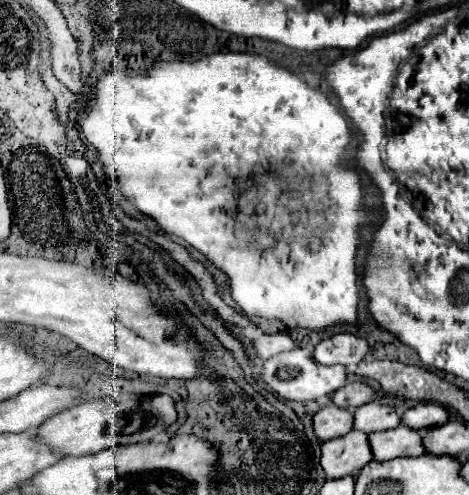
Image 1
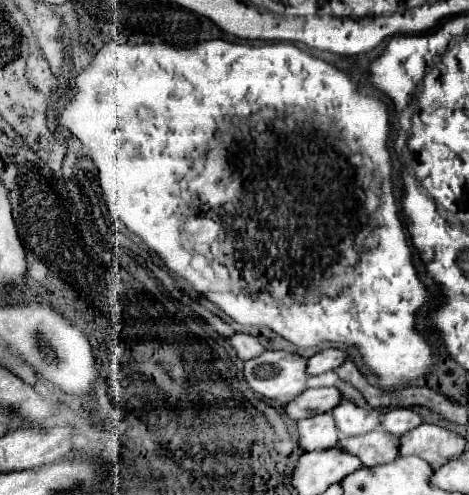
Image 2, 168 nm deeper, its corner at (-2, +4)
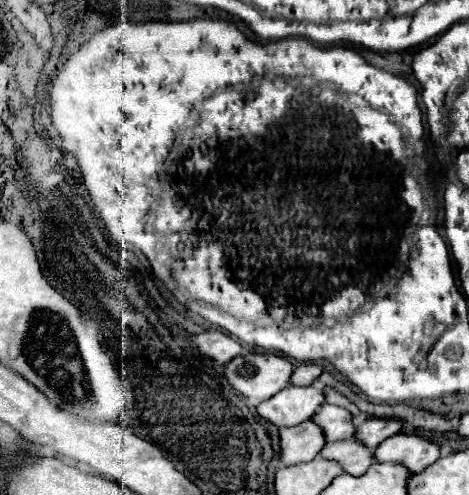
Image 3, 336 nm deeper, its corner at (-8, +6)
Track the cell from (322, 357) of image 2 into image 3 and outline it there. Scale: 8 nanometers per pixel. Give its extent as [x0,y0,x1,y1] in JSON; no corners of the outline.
[292,363,322,385]

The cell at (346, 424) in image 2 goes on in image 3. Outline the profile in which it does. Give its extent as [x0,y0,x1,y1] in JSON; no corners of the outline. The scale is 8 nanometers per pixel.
[314,403,356,441]

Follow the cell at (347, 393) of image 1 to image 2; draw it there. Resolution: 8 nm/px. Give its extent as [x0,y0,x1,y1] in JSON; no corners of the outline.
[284,387,342,421]

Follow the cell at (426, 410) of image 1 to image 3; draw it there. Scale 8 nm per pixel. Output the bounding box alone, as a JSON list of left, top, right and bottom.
[356,417,402,449]

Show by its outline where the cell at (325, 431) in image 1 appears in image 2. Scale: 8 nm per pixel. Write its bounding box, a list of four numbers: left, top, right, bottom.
[298,413,338,453]

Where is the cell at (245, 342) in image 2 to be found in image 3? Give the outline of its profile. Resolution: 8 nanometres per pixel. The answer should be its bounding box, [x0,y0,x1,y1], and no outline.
[194,329,244,363]

